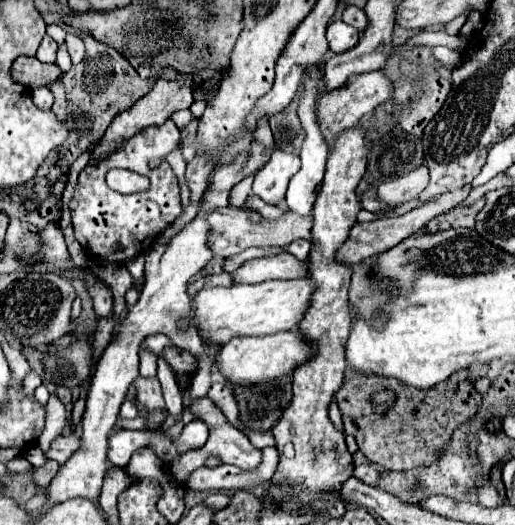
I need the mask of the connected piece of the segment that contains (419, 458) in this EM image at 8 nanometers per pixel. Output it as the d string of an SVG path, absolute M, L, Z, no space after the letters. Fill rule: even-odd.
M470 365L470 369L460 369L450 377L450 381L442 381L438 389L428 389L422 393L420 389L410 389L394 377L362 377L362 373L354 373L348 369L344 373L344 383L336 393L338 407L342 411L344 429L352 435L360 447L360 451L376 465L392 471L408 471L414 465L430 465L436 461L436 451L444 447L444 443L452 437L454 429L458 429L464 421L468 421L482 397L474 389L474 379L484 377L490 371L490 365ZM380 389L392 389L398 395L398 401L386 415L376 415L370 405L370 393Z

